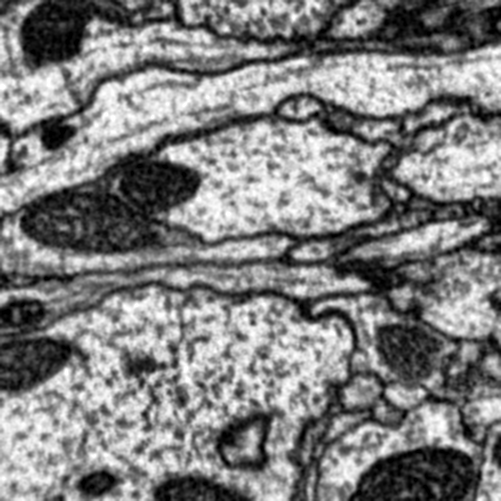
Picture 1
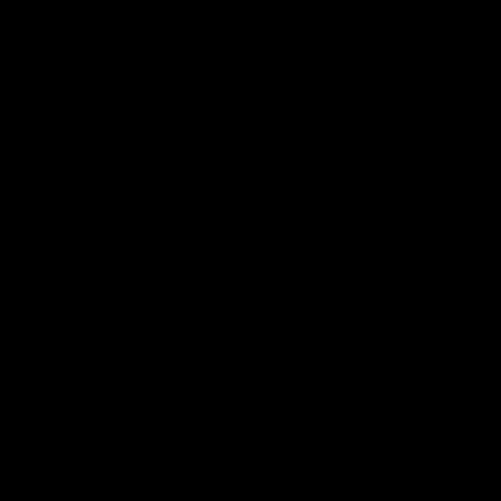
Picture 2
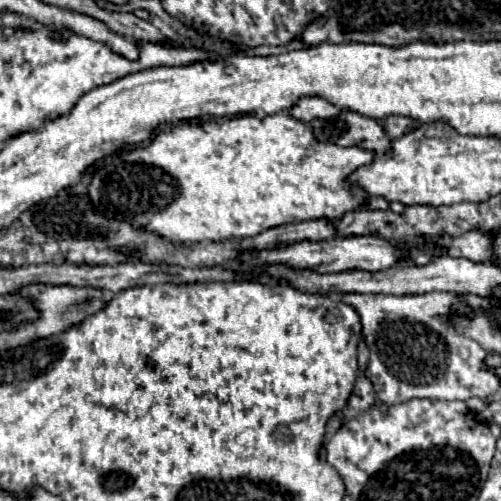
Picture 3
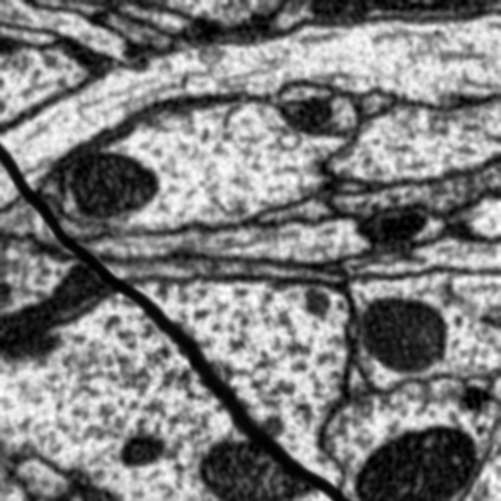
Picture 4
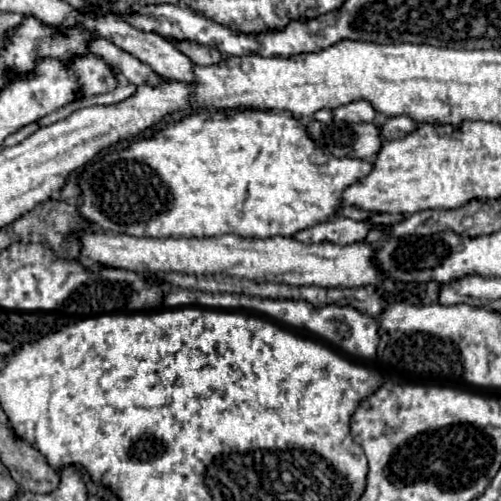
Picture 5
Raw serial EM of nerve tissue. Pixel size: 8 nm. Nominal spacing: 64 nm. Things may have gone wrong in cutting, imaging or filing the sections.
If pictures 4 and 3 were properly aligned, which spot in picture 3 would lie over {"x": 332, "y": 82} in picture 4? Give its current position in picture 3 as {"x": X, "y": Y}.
{"x": 348, "y": 100}

